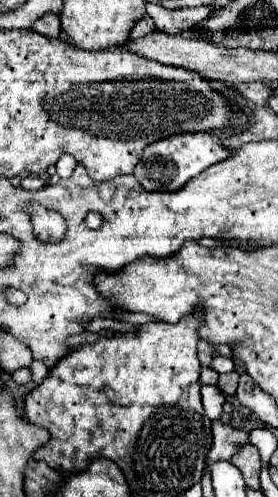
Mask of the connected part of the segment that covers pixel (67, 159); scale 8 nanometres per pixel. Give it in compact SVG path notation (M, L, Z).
M63 154L59 160L57 160L57 174L61 176L61 178L69 178L71 174L73 174L73 170L75 170L75 166L77 166L77 160L73 158L73 156L69 156L69 154Z

